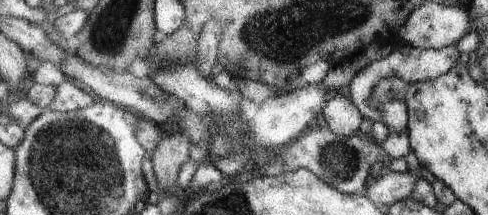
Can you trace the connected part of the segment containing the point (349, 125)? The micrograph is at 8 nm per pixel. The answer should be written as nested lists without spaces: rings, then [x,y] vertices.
[[[345,90],[335,92],[330,96],[323,107],[322,116],[327,126],[341,136],[358,133],[365,118],[360,108]]]

